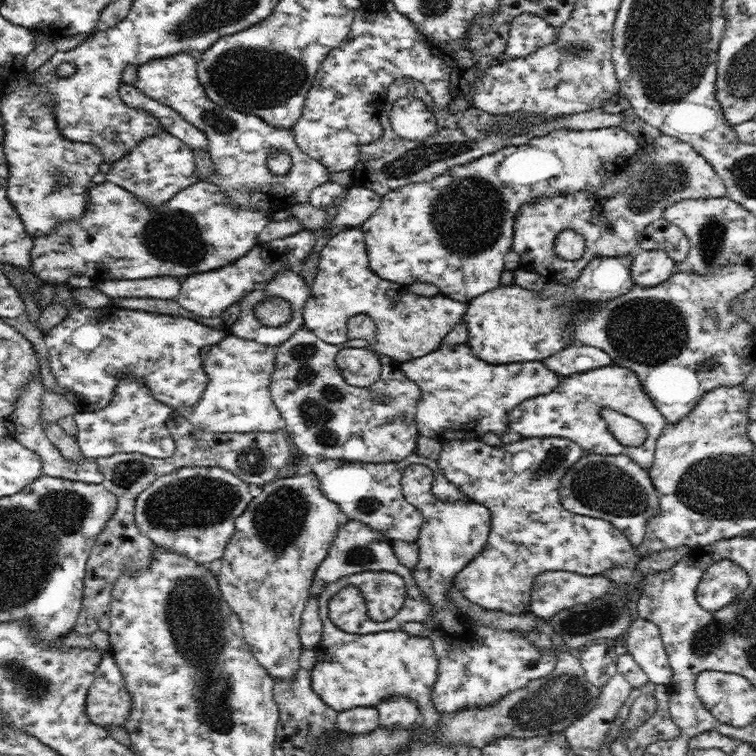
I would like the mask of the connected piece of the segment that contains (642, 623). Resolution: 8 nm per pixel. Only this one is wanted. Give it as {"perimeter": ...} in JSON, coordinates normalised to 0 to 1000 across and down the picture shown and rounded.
{"perimeter":[[[844,816],[833,825],[823,858],[829,861],[849,886],[857,899],[869,906],[882,906],[889,897],[889,885],[873,832],[865,825]]]}

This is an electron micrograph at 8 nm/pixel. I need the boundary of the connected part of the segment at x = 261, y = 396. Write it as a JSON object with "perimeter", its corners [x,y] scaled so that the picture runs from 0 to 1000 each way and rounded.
{"perimeter":[[[300,443],[294,452],[279,458],[275,468],[267,474],[267,485],[275,496],[275,508],[262,529],[259,537],[238,537],[229,540],[228,545],[238,546],[246,557],[262,566],[284,573],[310,571],[362,571],[374,565],[372,545],[362,534],[357,519],[357,497],[362,492],[362,474],[368,459],[360,456],[348,456],[336,450],[325,450],[313,444]]]}

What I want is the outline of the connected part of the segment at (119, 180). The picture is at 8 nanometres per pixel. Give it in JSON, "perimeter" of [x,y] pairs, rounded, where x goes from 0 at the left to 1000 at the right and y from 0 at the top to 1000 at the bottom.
{"perimeter":[[[220,172],[185,185],[169,204],[148,216],[139,231],[140,239],[161,246],[193,271],[213,271],[235,253],[265,239],[257,200]]]}

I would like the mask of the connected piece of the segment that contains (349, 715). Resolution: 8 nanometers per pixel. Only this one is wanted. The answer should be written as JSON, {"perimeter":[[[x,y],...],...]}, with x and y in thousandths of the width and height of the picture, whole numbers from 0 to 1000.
{"perimeter":[[[481,933],[446,942],[443,960],[454,970],[487,971],[503,962],[500,938],[496,933]]]}

